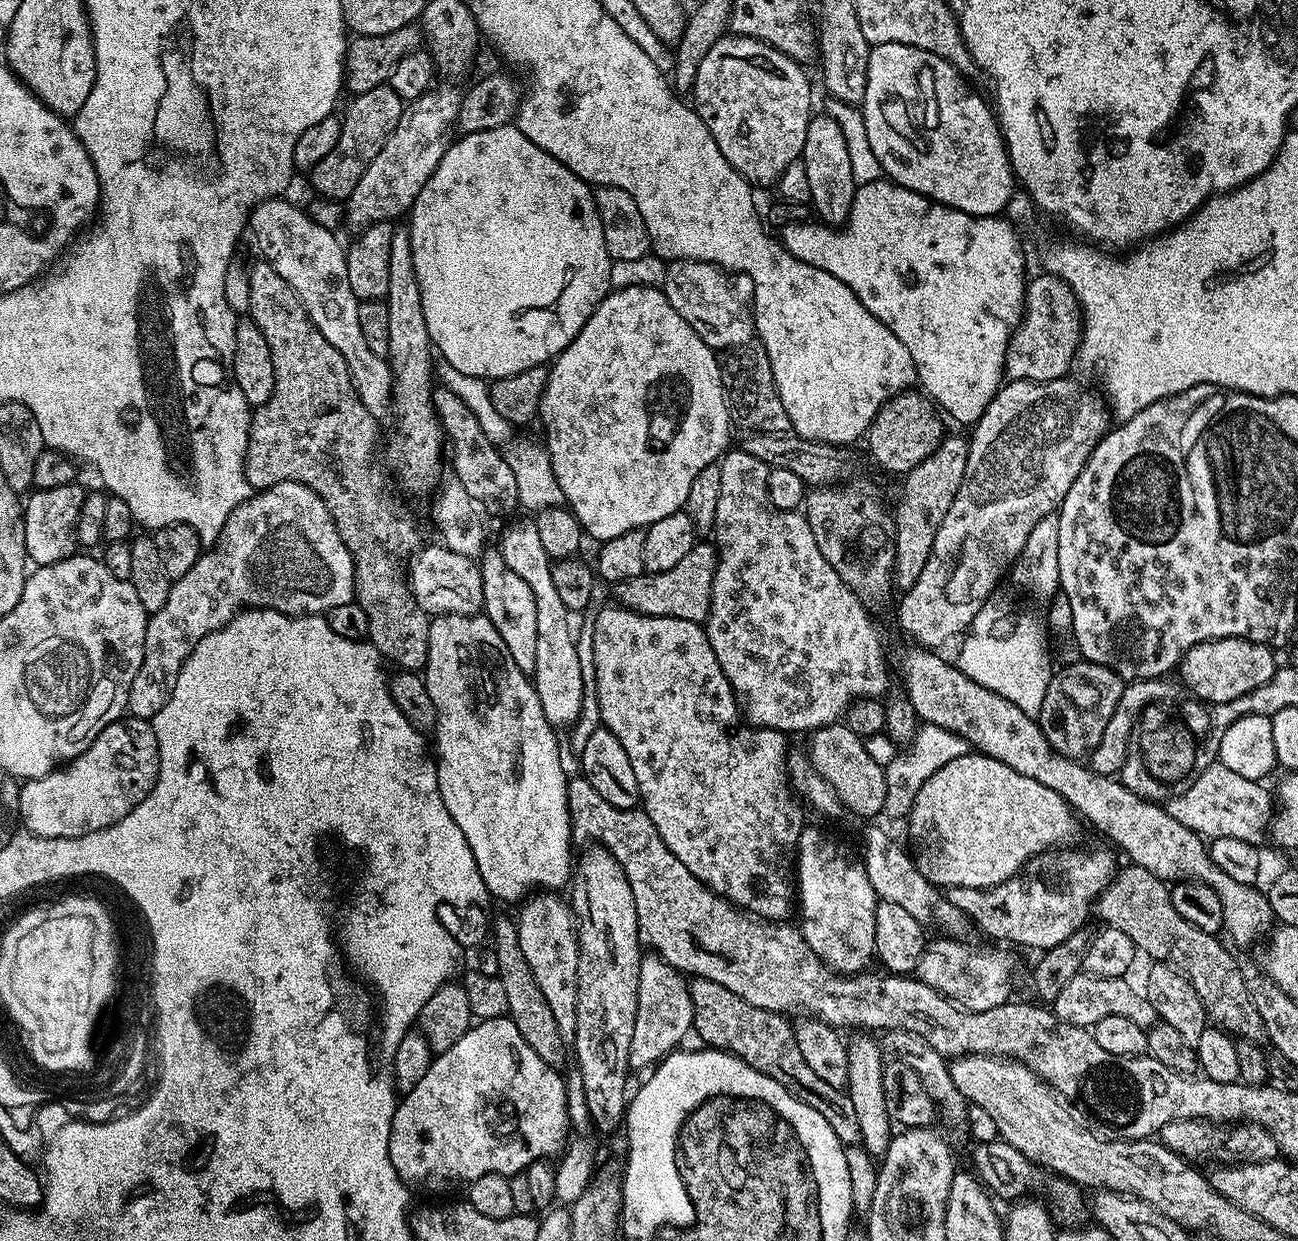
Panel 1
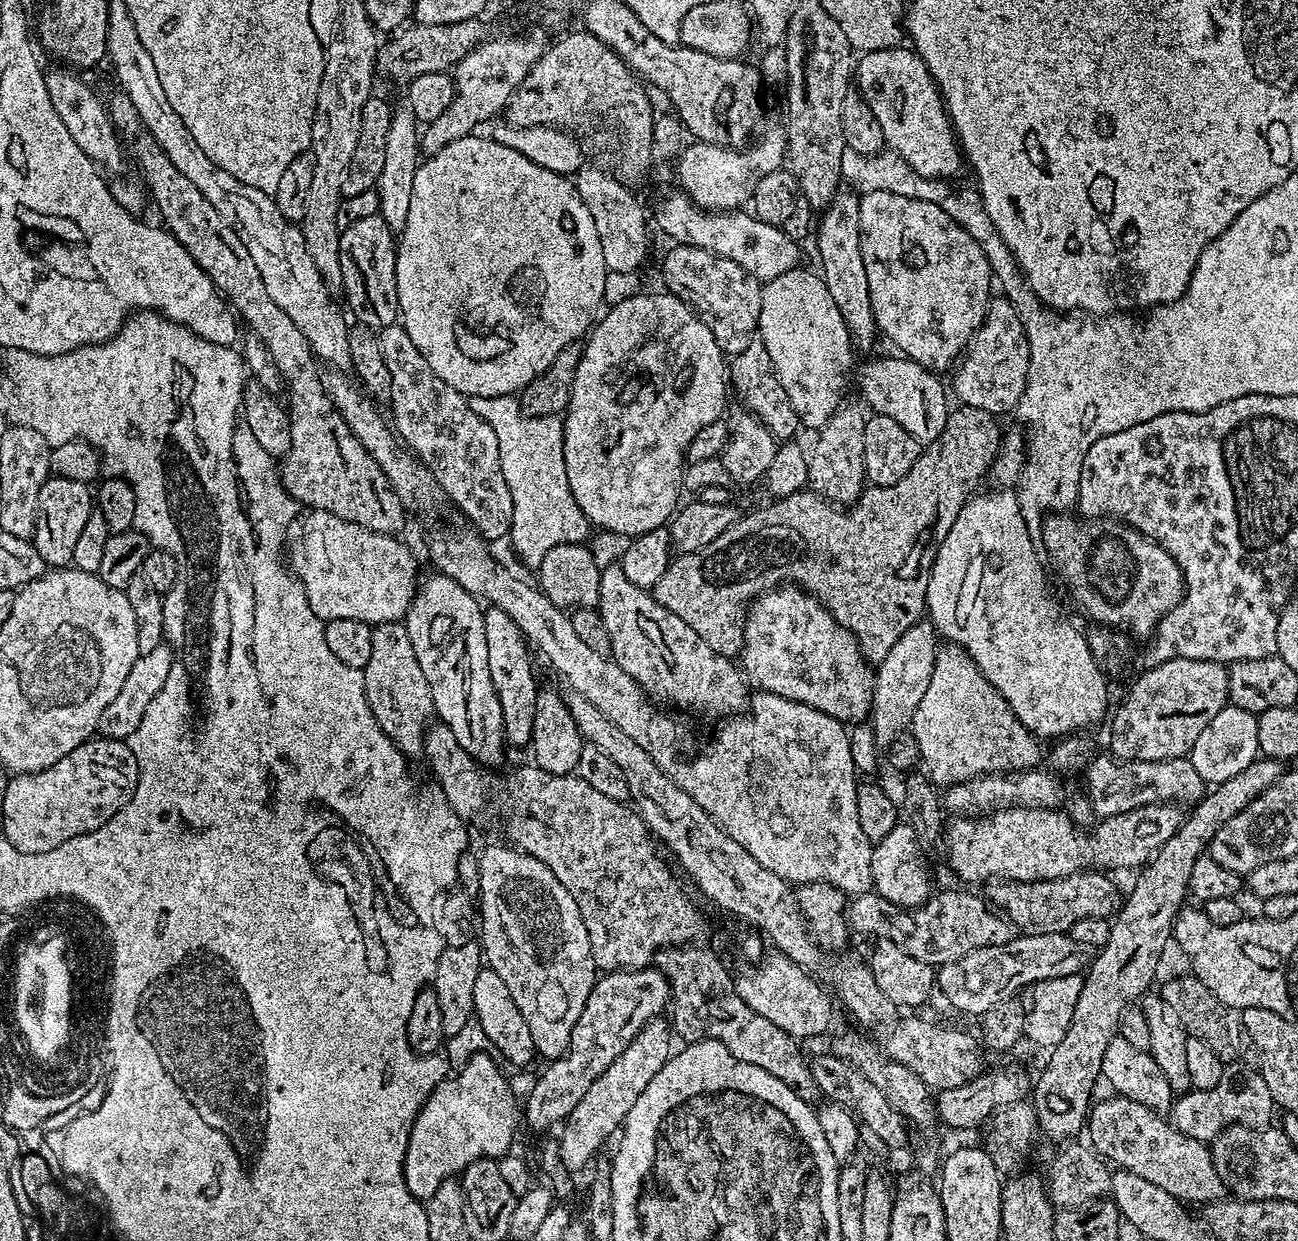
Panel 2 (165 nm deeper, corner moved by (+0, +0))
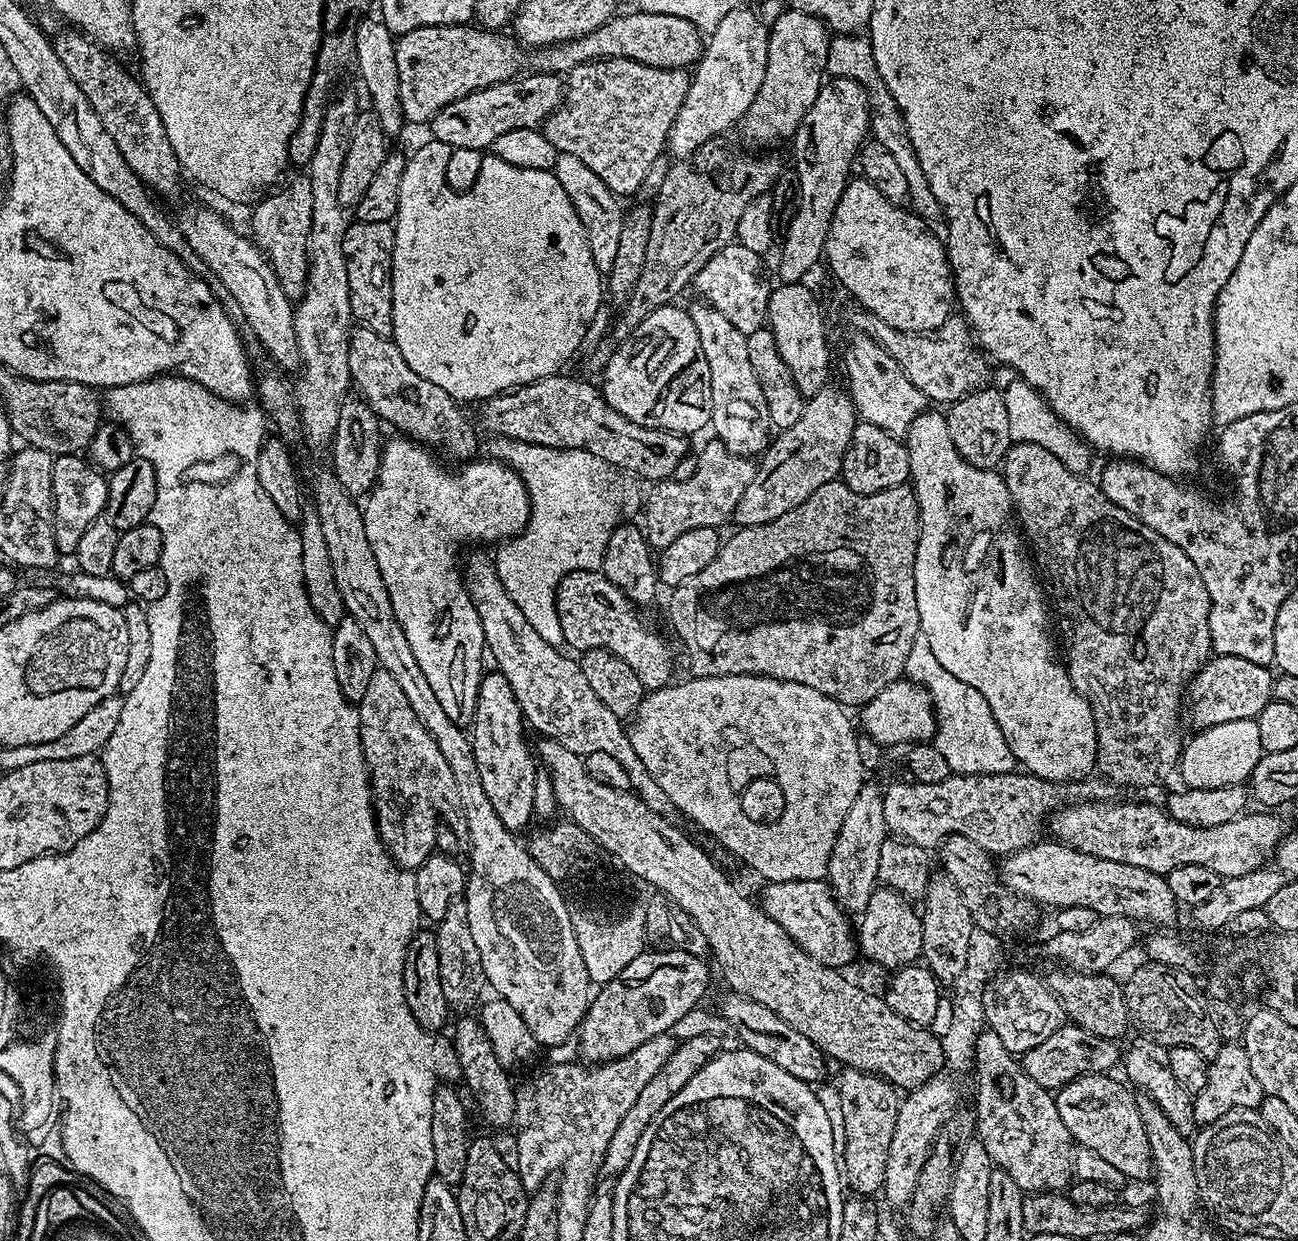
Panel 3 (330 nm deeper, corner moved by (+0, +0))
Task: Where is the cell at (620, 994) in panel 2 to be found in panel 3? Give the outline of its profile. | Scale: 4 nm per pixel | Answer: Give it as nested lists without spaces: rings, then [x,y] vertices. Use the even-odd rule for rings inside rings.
[[[677,948],[667,950],[645,950],[616,980],[603,985],[591,997],[591,1003],[578,1027],[578,1056],[589,1065],[604,1064],[607,1060],[623,1061],[630,1050],[638,1050],[642,1042],[650,1042],[650,1038],[663,1036],[673,1031],[679,1020],[684,1020],[692,1012],[692,1007],[704,996],[708,988],[708,968],[705,957],[695,956]]]

